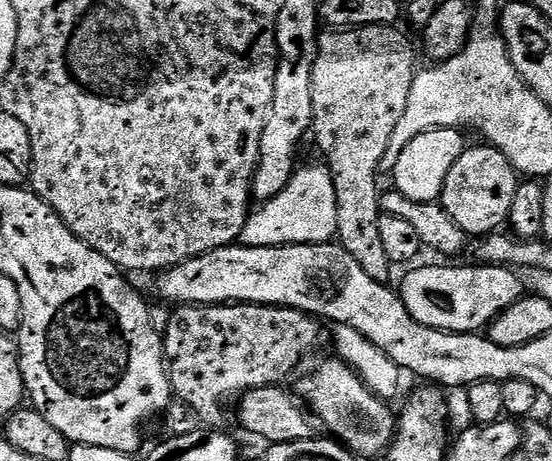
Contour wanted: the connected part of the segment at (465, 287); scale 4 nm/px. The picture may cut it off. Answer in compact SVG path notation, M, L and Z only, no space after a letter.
M477 265L477 266L478 267L418 267L418 266L415 266L413 269L410 269L410 270L415 269L415 271L408 272L407 275L404 276L402 279L402 287L400 286L400 294L402 296L402 300L404 301L404 305L408 309L408 313L412 313L412 317L416 321L420 321L420 325L428 325L432 329L440 329L441 331L451 331L453 335L468 335L471 333L478 333L478 332L481 332L483 329L489 328L490 324L494 322L494 319L496 316L498 316L500 313L504 313L504 309L508 309L512 305L516 305L516 301L520 301L522 299L524 294L524 288L522 288L522 279L520 276L518 276L521 274L519 274L517 270L511 269L505 265Z

